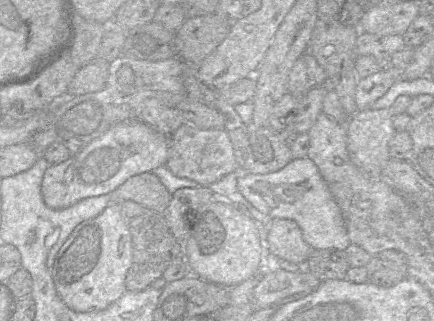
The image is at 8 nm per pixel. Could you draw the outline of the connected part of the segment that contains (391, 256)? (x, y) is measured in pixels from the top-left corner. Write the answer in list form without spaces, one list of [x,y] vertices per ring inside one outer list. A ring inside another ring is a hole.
[[[387,249],[372,255],[365,268],[367,282],[377,286],[391,287],[407,277],[407,258],[401,251]]]

